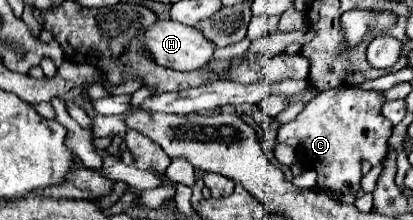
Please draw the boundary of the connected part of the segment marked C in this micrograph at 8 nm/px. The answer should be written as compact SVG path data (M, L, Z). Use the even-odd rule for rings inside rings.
M344 86L344 88L336 88L336 90L318 92L316 98L310 100L310 102L306 104L306 108L304 108L292 122L280 126L276 141L280 144L290 144L290 146L296 146L296 148L298 148L298 160L300 160L306 168L312 168L312 170L318 172L318 184L320 184L320 186L326 186L326 188L330 188L330 190L334 190L334 192L342 192L342 194L356 194L356 192L360 190L360 162L362 162L362 160L368 160L372 166L376 166L376 164L380 164L380 162L384 160L384 156L386 156L386 152L388 152L388 138L390 138L390 134L392 134L392 122L382 116L382 112L380 112L382 102L384 102L384 96L382 96L380 92L376 92L376 90L360 90L360 88Z

